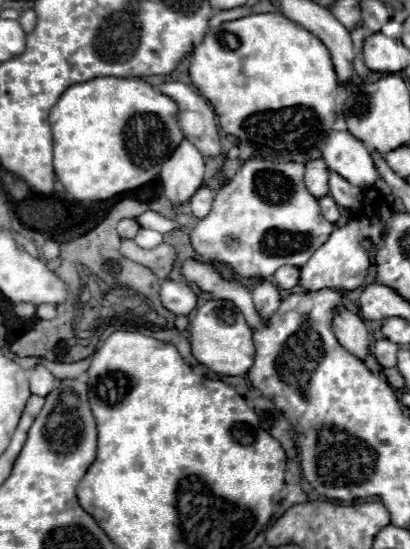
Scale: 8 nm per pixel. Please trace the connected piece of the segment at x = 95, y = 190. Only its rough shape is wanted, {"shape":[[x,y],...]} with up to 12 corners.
{"shape":[[142,78],[70,86],[50,112],[78,202],[148,184],[184,140]]}

